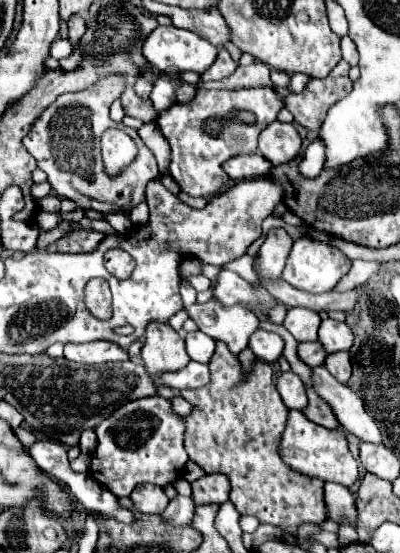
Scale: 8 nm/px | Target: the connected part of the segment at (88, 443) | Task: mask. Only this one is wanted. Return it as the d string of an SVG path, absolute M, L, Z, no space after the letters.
M84 430L82 438L80 438L80 450L84 454L92 454L96 450L96 434L94 434L94 430Z

